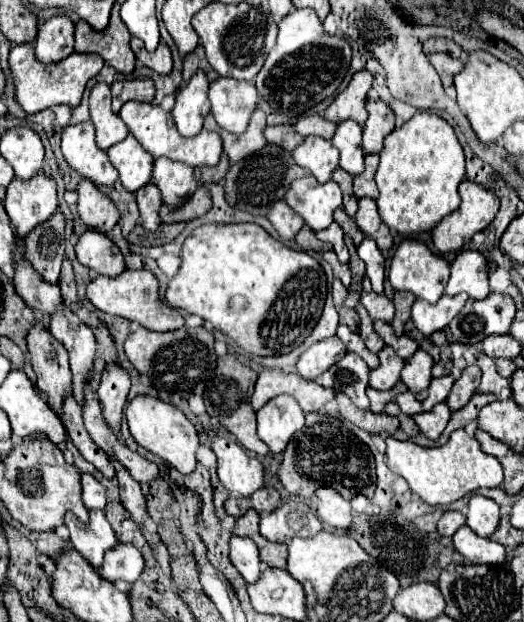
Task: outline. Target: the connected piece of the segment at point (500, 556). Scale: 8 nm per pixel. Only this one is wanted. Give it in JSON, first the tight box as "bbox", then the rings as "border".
{"bbox":[453,526,507,564],"border":[[[461,526],[453,536],[453,546],[471,564],[503,564],[507,548],[489,538],[477,536],[469,526]]]}

